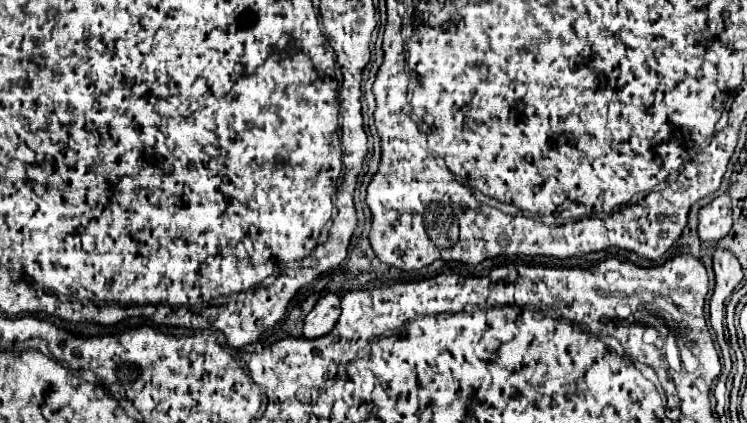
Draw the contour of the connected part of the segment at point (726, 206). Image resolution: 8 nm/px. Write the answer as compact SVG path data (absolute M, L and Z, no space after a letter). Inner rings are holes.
M727 194L717 196L711 204L699 210L697 234L701 242L717 244L731 230L731 200Z

